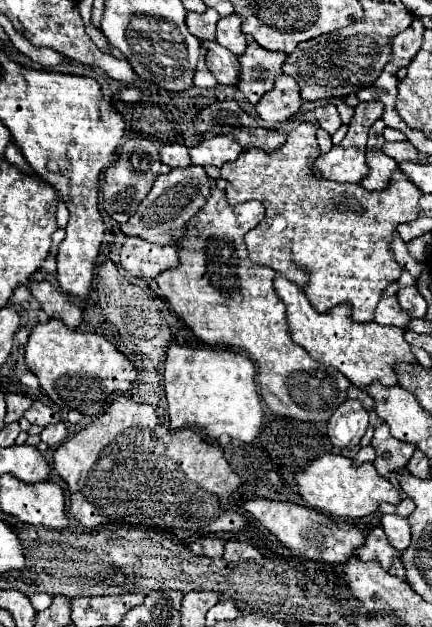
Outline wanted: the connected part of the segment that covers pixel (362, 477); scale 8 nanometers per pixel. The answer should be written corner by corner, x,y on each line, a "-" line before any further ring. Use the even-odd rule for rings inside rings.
323,455
315,459
305,471
297,475
297,485
309,507
339,519
361,519
375,513
383,501
393,505
399,505
401,501
397,489
385,477
377,475
371,463
355,467
353,461
343,455

